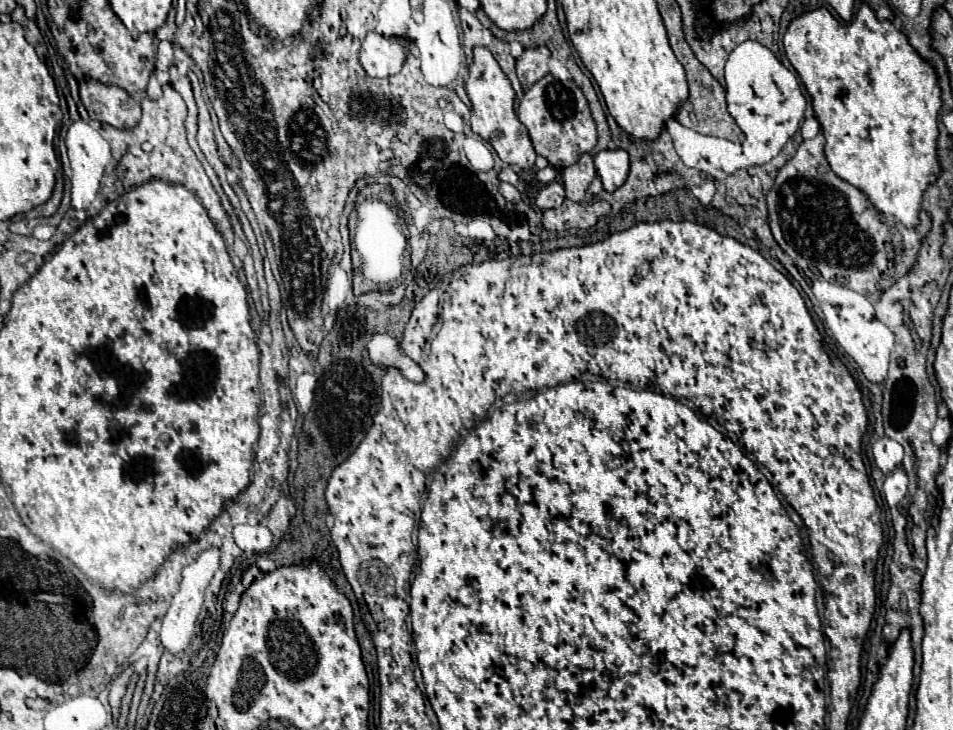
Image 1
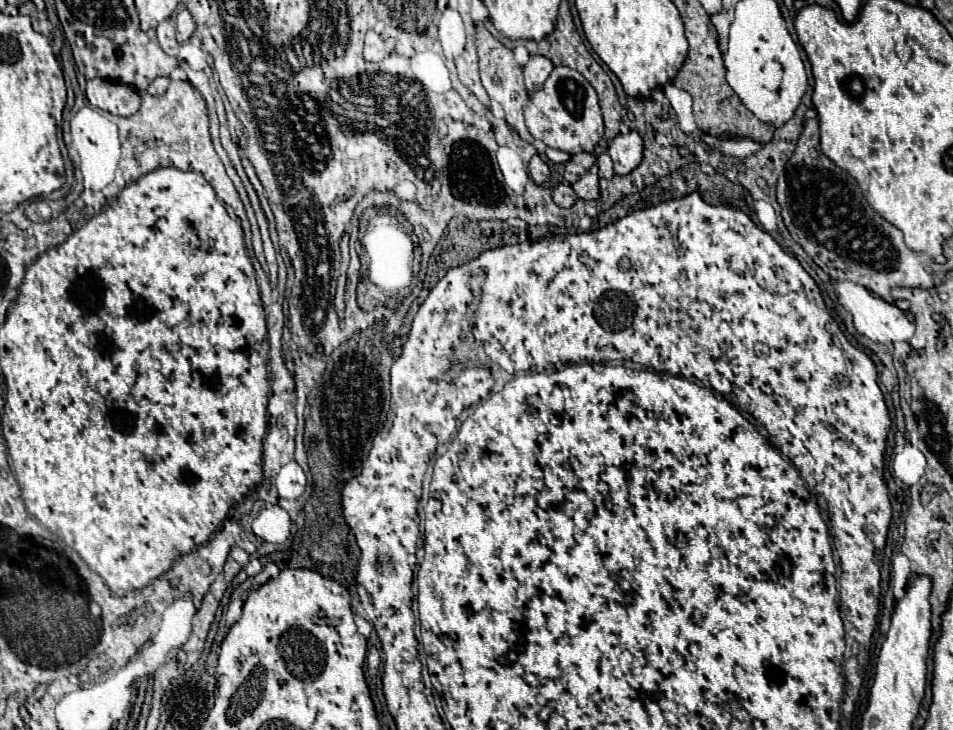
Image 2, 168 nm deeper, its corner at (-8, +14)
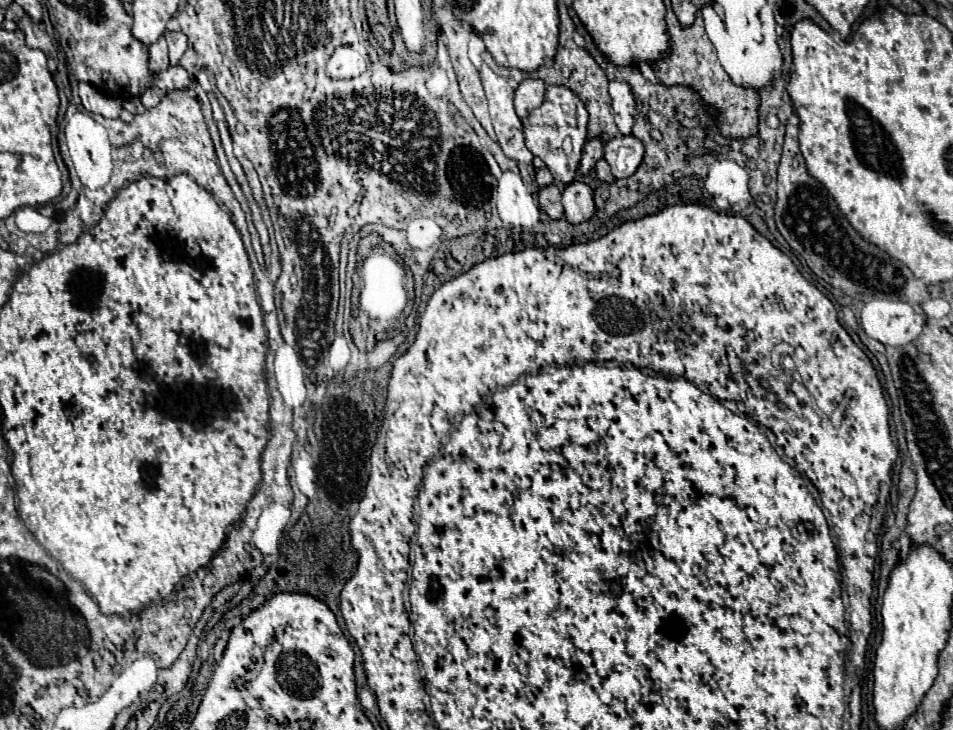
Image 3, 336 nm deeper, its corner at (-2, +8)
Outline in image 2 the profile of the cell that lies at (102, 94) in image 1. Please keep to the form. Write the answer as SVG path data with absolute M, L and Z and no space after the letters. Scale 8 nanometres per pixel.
M92 78L86 82L86 98L92 106L116 116L132 116L140 110L140 92L124 82Z

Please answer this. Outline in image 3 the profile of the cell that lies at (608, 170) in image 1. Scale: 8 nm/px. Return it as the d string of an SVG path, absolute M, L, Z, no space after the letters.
M616 134L604 144L604 158L616 178L628 178L636 172L644 156L644 146L636 136Z

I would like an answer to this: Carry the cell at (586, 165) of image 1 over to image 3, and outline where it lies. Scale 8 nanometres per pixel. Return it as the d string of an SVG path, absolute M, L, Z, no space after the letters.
M576 180L576 184L568 184L564 188L562 204L564 204L564 218L570 224L582 224L582 222L590 220L596 212L590 188L578 180Z

